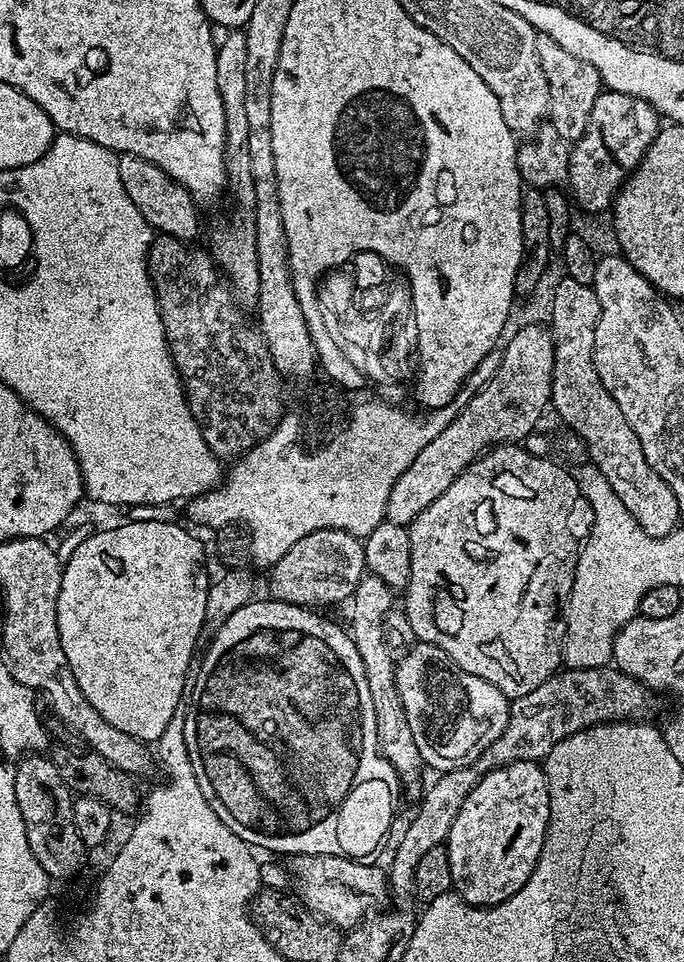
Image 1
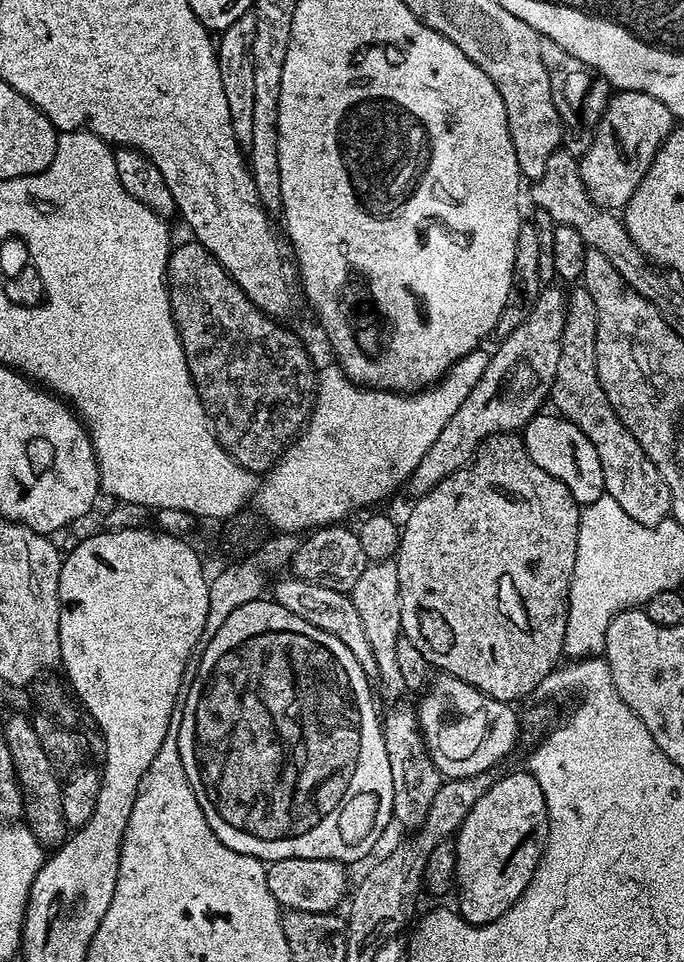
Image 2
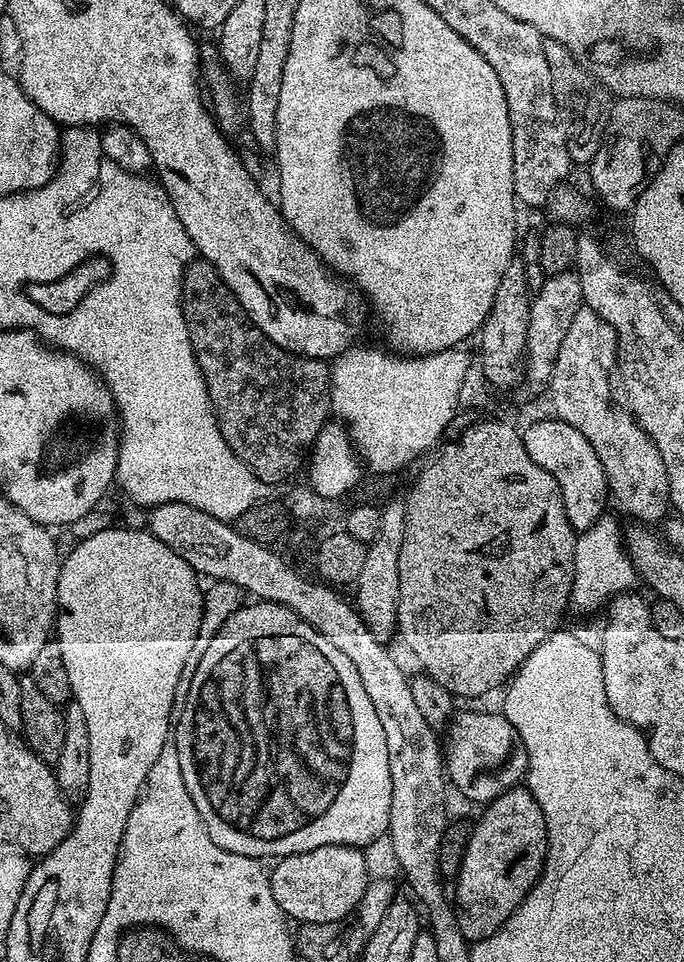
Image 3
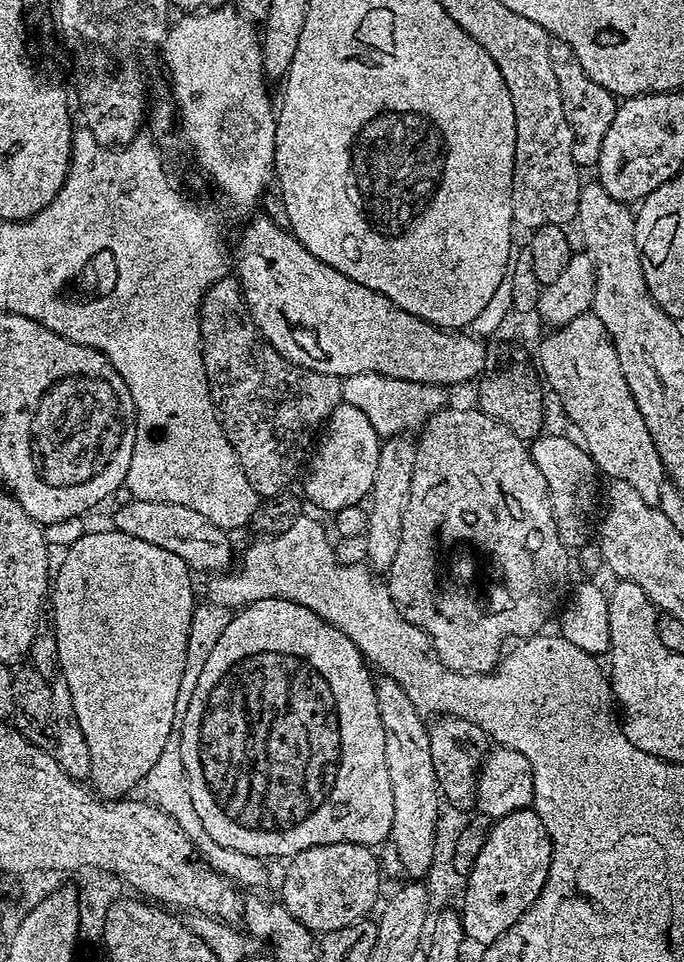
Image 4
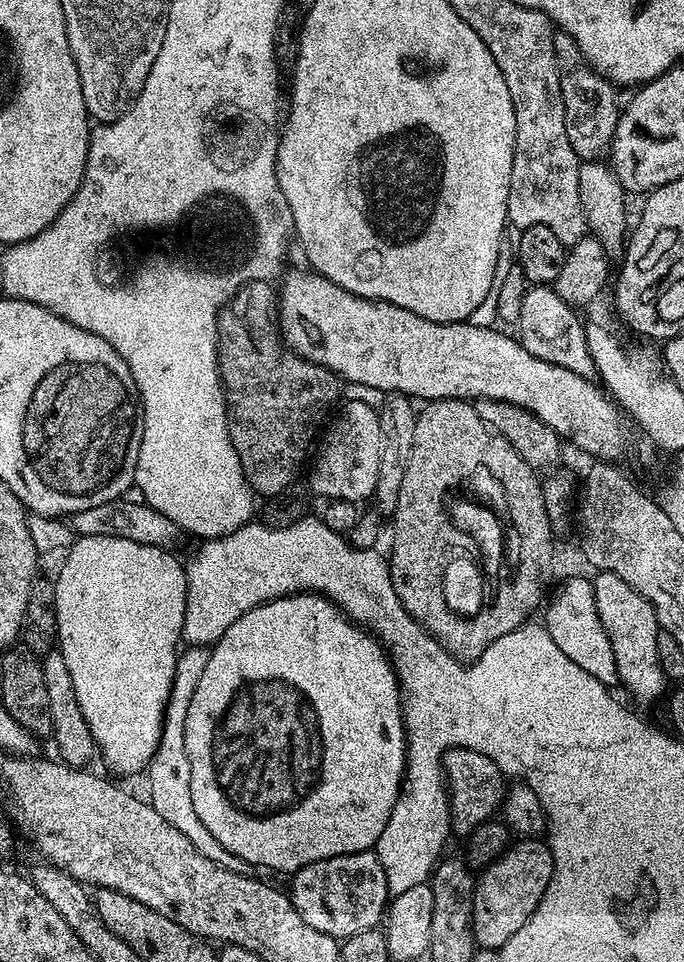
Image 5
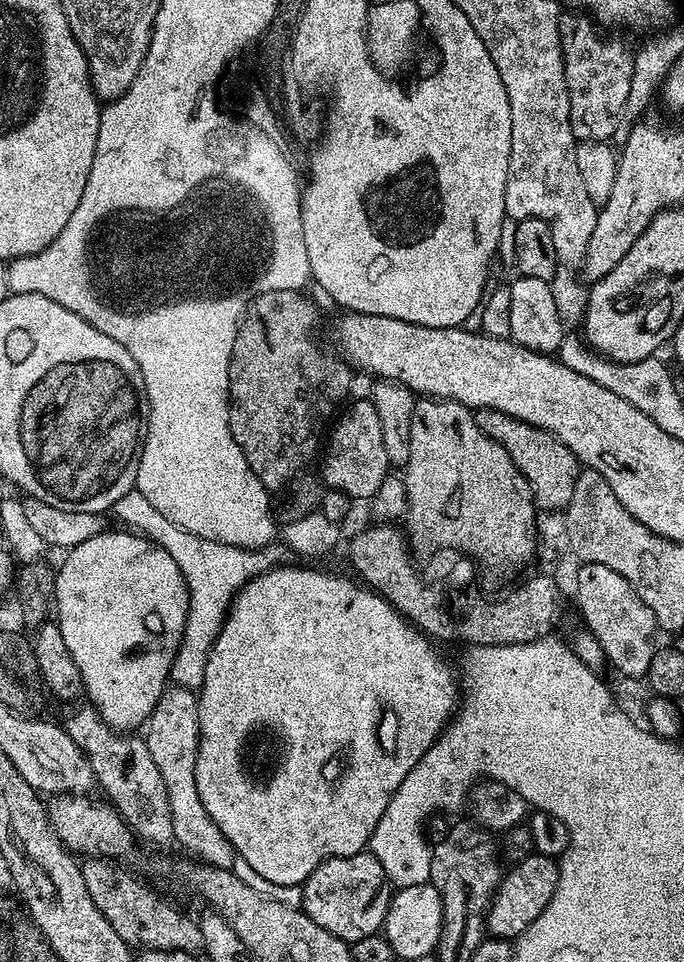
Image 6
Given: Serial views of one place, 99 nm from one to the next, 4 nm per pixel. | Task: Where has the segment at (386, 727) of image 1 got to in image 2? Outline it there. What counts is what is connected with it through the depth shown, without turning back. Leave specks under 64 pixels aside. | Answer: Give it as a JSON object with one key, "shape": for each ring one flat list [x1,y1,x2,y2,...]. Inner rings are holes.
{"shape":[[395,559,369,562,354,582,351,598,358,615,362,617,362,626,366,629,366,639,370,642,370,650,374,652,374,662,378,662,376,676,384,683,384,692,388,696,396,696,405,691,402,682,402,666,398,666,397,640,402,635,400,623,400,587,398,586,398,570]]}

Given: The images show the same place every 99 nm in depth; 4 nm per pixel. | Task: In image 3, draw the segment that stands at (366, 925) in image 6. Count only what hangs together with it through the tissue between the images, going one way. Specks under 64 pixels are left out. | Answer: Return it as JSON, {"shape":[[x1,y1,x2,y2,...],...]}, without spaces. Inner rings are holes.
{"shape":[[348,844,318,846,298,854,281,856,270,868,268,881,274,902,289,921,300,924,321,924,348,920,359,909,362,894,370,883,363,851]]}

